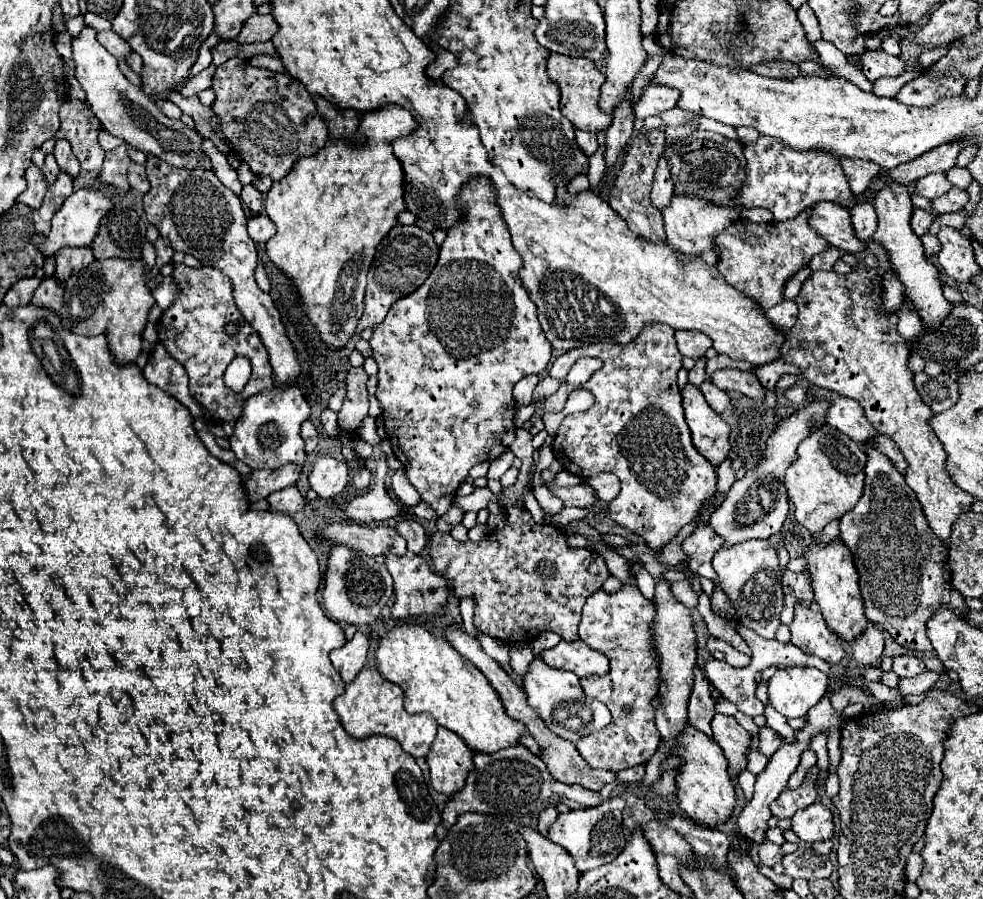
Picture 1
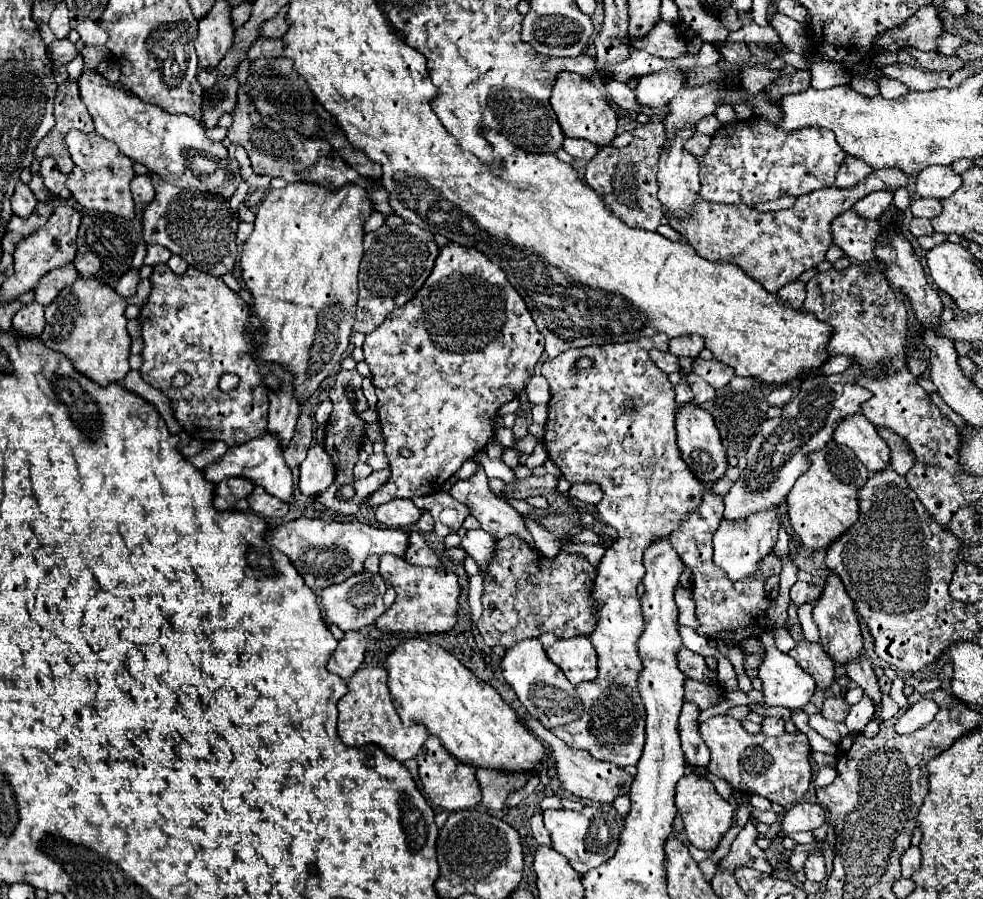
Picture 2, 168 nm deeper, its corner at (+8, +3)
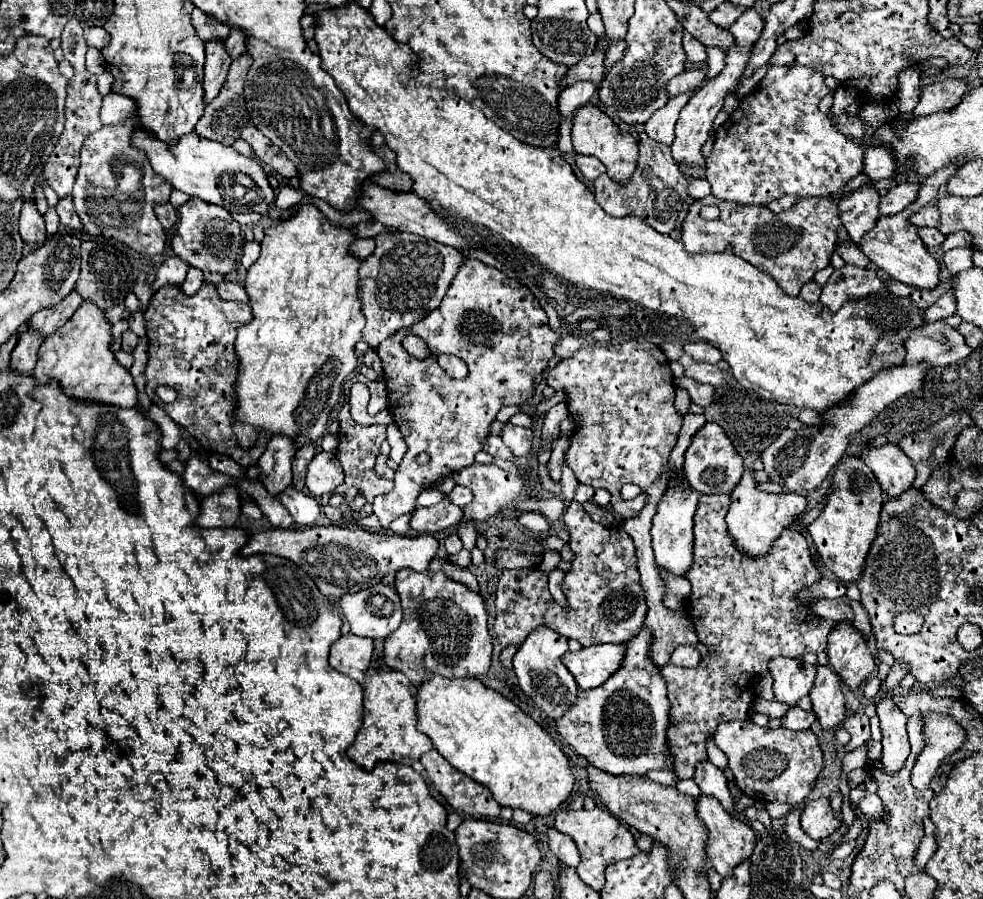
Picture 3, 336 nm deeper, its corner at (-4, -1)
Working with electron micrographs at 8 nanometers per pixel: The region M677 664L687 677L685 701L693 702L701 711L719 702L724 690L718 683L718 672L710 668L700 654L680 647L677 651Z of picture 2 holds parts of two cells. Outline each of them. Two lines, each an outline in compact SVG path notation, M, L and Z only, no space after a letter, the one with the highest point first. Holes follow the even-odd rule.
M680 647L680 650L677 651L677 664L684 675L691 678L691 680L714 686L719 685L716 675L718 674L717 670L710 668L700 654L691 652L688 648Z
M685 678L685 701L693 702L697 709L706 710L719 702L723 694L723 688L720 685L703 684L691 678Z

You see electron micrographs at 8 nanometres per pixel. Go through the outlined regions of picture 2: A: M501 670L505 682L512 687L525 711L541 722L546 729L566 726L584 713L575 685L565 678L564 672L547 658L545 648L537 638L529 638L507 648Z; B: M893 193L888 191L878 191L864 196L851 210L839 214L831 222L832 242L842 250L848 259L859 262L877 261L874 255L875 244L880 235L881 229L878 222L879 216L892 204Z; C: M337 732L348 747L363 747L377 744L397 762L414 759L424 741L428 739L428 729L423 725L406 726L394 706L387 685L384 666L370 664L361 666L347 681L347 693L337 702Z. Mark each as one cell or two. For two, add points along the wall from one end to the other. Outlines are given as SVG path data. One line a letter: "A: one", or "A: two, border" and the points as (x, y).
A: one
B: two, border (851, 210), (865, 219), (876, 220)
C: one

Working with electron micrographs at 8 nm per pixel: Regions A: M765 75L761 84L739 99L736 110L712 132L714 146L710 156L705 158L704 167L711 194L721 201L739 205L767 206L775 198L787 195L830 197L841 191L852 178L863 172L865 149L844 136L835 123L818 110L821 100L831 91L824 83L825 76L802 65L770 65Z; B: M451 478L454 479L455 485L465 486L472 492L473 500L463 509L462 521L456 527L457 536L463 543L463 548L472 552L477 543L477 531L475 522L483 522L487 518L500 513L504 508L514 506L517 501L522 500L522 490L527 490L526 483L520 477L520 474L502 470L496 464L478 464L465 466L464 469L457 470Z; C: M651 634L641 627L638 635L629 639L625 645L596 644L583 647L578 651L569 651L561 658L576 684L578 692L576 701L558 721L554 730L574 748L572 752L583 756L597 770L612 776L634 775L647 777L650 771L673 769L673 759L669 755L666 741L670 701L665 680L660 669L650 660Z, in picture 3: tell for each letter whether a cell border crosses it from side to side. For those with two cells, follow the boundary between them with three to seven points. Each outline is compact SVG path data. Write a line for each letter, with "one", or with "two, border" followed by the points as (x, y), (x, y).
A: one
B: one
C: two, border (625, 645), (624, 657), (616, 671), (595, 687), (585, 690), (578, 689)

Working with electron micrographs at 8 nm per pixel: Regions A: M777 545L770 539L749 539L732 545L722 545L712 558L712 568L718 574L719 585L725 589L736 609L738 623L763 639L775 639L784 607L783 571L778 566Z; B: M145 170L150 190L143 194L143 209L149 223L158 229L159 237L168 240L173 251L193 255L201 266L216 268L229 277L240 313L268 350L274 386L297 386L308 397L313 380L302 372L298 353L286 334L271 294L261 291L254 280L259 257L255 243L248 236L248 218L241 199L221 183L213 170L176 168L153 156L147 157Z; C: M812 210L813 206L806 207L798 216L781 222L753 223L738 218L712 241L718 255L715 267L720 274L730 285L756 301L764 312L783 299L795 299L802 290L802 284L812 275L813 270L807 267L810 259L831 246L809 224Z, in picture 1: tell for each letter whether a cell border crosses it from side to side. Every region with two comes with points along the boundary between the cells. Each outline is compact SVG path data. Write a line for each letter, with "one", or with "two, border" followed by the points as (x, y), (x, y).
A: one
B: one
C: two, border (806, 266), (800, 268), (785, 283), (782, 295), (784, 298)

